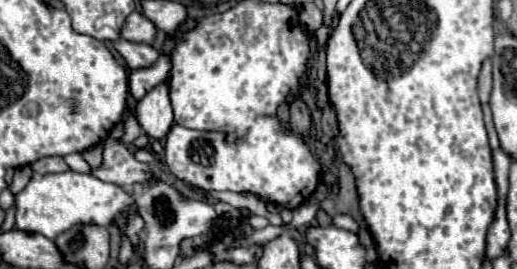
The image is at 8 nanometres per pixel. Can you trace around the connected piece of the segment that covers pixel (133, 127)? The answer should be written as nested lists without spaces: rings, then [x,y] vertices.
[[[127,106],[123,113],[121,123],[124,127],[124,135],[121,141],[127,146],[142,134],[142,130]]]

